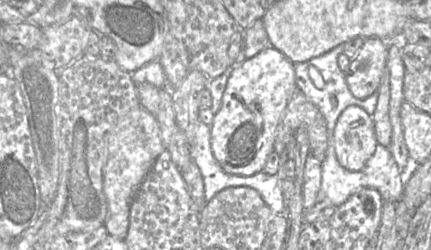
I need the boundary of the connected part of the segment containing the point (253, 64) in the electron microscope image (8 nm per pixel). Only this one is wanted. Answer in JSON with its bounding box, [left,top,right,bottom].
[210,46,296,176]

